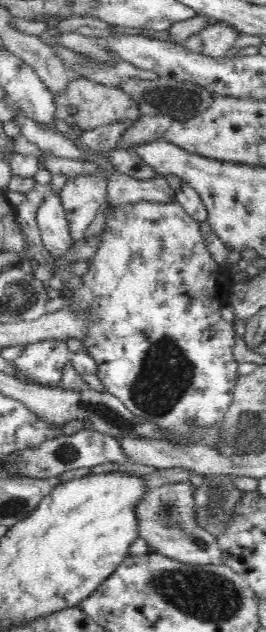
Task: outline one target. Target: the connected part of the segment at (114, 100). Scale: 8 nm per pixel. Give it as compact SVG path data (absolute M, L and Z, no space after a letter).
M72 76L67 88L54 99L58 118L64 120L70 127L79 128L81 131L123 121L135 122L141 116L138 102L135 102L135 99L119 86L106 86L82 76Z

